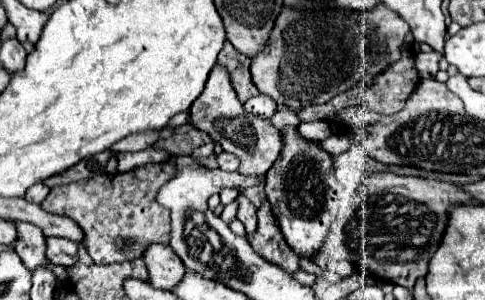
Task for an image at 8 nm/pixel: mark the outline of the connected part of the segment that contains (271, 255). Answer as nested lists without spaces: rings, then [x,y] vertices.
[[[268,202],[258,210],[258,228],[250,236],[250,246],[264,260],[284,268],[288,274],[294,274],[300,268],[298,256],[288,248],[282,232],[278,230],[278,224],[268,208]]]

